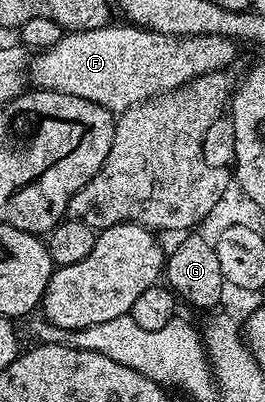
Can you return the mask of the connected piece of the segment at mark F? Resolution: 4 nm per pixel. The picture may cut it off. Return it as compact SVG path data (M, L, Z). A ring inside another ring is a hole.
M106 25L90 31L62 34L58 43L51 45L45 51L36 52L32 56L27 72L32 86L42 91L58 91L75 97L83 97L83 101L91 101L103 109L120 113L143 101L162 95L165 91L173 91L176 87L182 87L195 77L228 68L230 66L228 63L237 55L238 44L227 37L164 35L132 25L113 26Z

